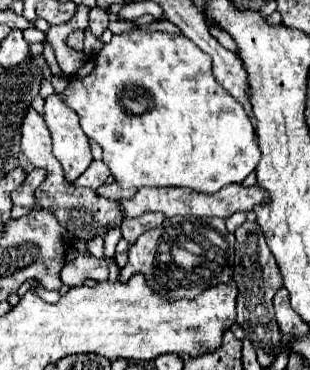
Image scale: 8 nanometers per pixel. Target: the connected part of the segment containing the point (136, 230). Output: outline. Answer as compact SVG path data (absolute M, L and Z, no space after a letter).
M148 214L138 216L138 218L126 218L122 222L122 236L128 244L134 244L140 234L148 230Z

